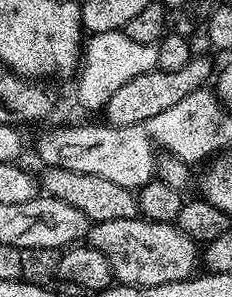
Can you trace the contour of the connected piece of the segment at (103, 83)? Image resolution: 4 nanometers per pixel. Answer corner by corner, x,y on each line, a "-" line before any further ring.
123,30
92,33
87,36
82,56
82,68
78,73
80,84
76,87
76,99
88,111
103,112
104,106
126,85
147,71
157,70
158,53
156,47
130,41

